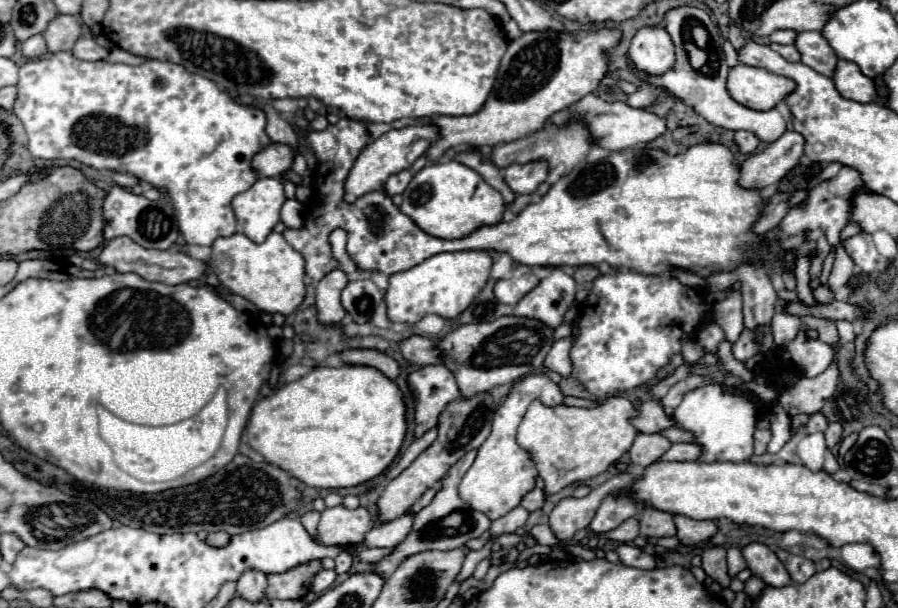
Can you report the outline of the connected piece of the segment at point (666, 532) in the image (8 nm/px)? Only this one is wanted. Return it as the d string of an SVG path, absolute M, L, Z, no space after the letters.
M645 508L641 516L641 536L643 538L665 538L665 536L675 536L675 534L677 534L677 528L669 512Z

